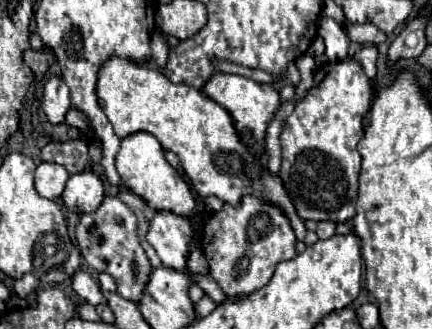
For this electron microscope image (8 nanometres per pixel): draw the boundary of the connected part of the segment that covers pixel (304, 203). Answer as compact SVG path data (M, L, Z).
M353 60L341 62L325 62L315 70L315 80L307 96L295 106L295 110L285 118L281 130L281 180L283 186L297 210L301 220L315 222L347 222L355 216L355 202L359 192L359 172L361 172L361 156L357 152L357 144L363 138L363 118L371 108L373 86L365 76L363 68Z

